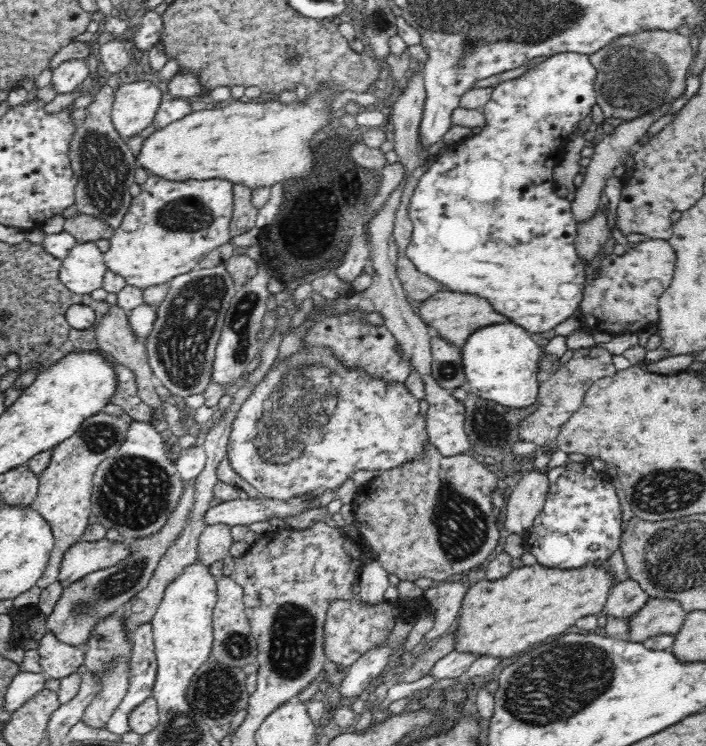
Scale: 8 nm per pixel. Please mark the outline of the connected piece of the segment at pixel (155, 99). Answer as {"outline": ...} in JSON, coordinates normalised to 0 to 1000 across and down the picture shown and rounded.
{"outline":[[[200,102],[194,109],[176,111],[163,123],[159,142],[160,169],[181,188],[217,165],[235,123],[217,105]]]}

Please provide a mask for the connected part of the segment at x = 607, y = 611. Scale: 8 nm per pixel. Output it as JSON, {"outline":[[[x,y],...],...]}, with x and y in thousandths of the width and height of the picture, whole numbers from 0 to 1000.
{"outline":[[[892,775],[873,782],[864,790],[861,800],[860,810],[853,818],[854,823],[885,832],[895,828],[922,803],[907,782]]]}

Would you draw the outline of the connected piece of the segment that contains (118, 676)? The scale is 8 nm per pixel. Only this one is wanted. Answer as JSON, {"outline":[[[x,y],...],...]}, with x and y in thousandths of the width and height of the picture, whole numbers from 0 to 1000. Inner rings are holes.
{"outline":[[[171,819],[144,827],[127,846],[127,853],[122,862],[116,863],[118,890],[126,901],[137,903],[143,912],[143,924],[132,936],[132,940],[122,948],[116,966],[120,972],[133,976],[150,973],[160,952],[170,944],[183,924],[181,901],[184,901],[184,882],[188,863],[181,857],[181,849],[176,843],[176,830]]]}

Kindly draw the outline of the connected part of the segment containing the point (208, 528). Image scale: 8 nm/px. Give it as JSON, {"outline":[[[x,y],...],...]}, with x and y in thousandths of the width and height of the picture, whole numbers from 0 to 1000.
{"outline":[[[317,701],[292,704],[282,721],[279,749],[289,755],[289,760],[296,761],[302,753],[326,745],[329,727],[326,705]]]}

